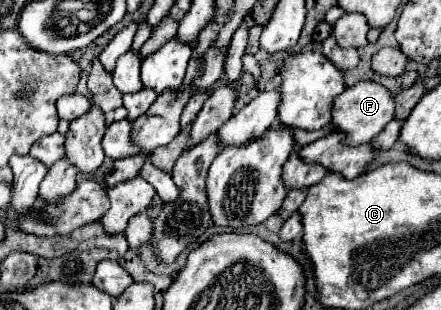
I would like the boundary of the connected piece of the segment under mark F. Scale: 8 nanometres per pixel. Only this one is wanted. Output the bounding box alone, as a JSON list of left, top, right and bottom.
[333,80,395,146]

